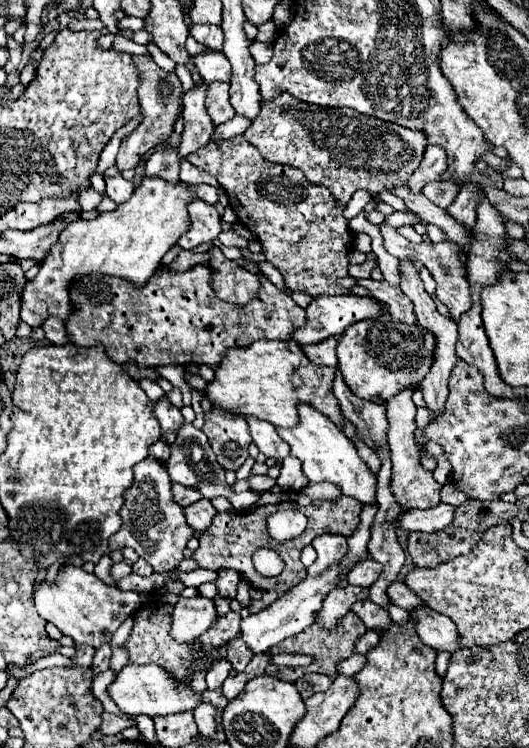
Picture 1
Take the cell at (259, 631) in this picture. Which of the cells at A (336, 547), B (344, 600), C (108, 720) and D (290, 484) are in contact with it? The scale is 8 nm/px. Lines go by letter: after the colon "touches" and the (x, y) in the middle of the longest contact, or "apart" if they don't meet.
A: touches (324, 568)
B: touches (323, 601)
C: apart
D: apart

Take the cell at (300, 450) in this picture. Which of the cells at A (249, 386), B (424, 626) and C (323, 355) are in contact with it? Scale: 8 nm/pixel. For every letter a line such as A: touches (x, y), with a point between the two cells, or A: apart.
A: touches (316, 411)
B: apart
C: apart

